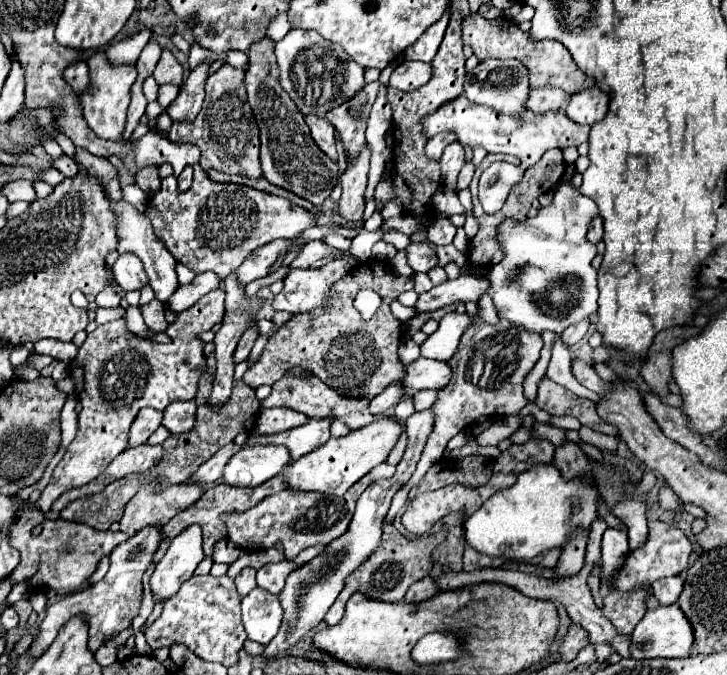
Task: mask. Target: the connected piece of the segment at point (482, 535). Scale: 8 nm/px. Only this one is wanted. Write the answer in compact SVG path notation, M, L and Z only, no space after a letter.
M535 464L527 472L519 474L511 488L495 492L465 522L465 538L477 552L523 560L533 558L543 550L567 544L567 534L575 526L589 530L597 516L597 488L593 482L567 482L553 464Z

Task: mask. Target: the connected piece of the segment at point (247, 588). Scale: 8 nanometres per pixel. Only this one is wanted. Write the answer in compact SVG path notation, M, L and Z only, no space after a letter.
M243 568L239 572L239 576L235 578L235 584L237 584L237 592L241 596L247 596L257 586L257 582L255 582L255 568Z

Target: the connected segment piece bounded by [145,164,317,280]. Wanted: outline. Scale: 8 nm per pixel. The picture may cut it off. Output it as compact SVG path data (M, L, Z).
M199 164L195 166L193 186L187 194L177 190L175 176L161 180L159 192L147 202L145 216L177 262L195 270L195 274L215 272L221 280L237 270L251 250L279 238L293 238L317 222L317 216L297 208L287 198L271 196L249 186L211 182Z

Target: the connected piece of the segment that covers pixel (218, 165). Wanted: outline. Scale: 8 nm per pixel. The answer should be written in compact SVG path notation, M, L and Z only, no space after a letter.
M225 64L221 70L213 72L205 84L205 102L201 112L193 122L173 124L169 134L157 130L163 138L171 142L193 144L201 150L201 166L203 170L219 170L225 174L243 174L249 178L261 178L261 164L259 164L259 128L253 118L251 106L247 104L245 92L245 70L233 68Z

